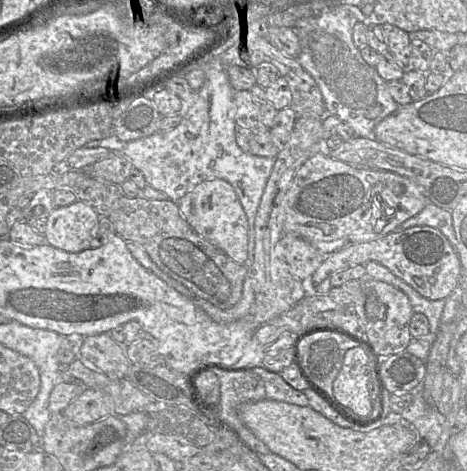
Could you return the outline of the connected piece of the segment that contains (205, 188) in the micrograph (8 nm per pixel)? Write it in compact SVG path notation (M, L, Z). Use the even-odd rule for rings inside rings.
M221 179L203 181L177 203L181 214L197 234L211 242L236 263L246 266L248 259L247 216L234 188L228 182Z

